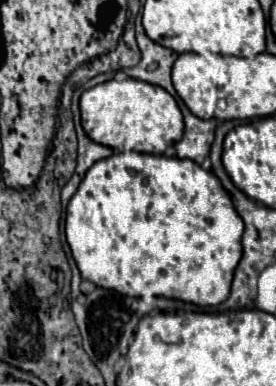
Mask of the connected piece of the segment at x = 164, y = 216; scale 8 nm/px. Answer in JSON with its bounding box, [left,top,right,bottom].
[66,150,244,306]

